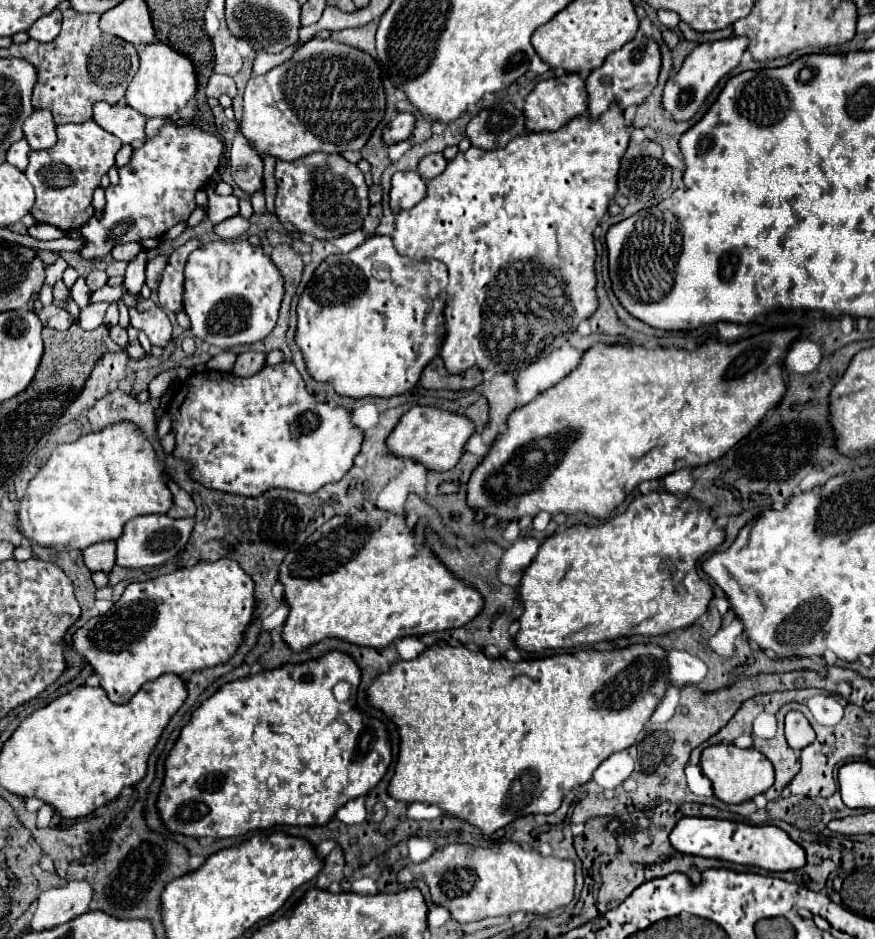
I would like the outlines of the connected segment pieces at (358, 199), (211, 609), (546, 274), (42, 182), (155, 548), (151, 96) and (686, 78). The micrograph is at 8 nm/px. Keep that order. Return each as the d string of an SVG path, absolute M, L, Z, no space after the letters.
M311 153L299 161L281 161L275 163L275 181L277 181L277 193L275 193L275 213L281 221L281 225L287 229L291 227L291 233L307 233L313 235L319 241L331 241L335 237L341 237L351 231L359 231L363 227L363 219L369 213L369 187L363 179L363 173L357 165L349 163L341 155L327 155L327 153Z
M233 559L197 563L193 567L181 567L169 575L159 575L151 581L131 583L107 615L93 617L77 629L73 635L73 649L83 655L95 673L101 675L101 687L107 691L109 699L123 705L145 683L155 681L163 673L183 675L227 663L243 643L245 629L253 621L255 607L255 583L239 563Z
M615 103L597 119L591 119L589 115L579 115L565 123L557 131L529 131L525 135L515 137L509 145L483 151L477 147L469 147L465 153L457 153L455 159L447 161L447 167L441 175L435 179L427 181L427 197L419 205L415 205L409 211L399 213L395 231L391 235L395 249L405 255L405 257L415 257L415 259L439 259L447 265L449 269L449 285L447 285L447 307L445 307L445 327L447 327L447 337L441 347L441 357L447 365L449 373L463 373L469 367L479 367L483 371L499 371L499 373L511 373L519 367L529 365L531 361L537 361L539 357L545 357L551 353L555 347L563 345L577 329L577 325L591 317L597 307L597 275L595 275L595 243L593 243L593 231L607 213L607 207L611 199L617 193L617 173L621 167L621 157L627 151L631 141L631 125L625 123L623 109Z
M93 119L85 123L67 123L57 127L59 141L47 151L31 151L29 165L25 169L27 179L35 187L37 201L31 215L37 223L49 223L65 233L81 229L93 215L93 191L99 187L101 177L115 165L115 153L121 149L121 141L101 129Z
M143 515L127 523L123 537L117 539L117 565L121 567L153 567L175 559L187 545L195 527L195 519L171 519L167 515Z
M151 43L139 53L139 59L141 59L141 67L133 77L125 99L129 107L143 113L147 119L175 115L197 93L197 85L199 85L197 71L187 55L177 53L165 43Z
M731 37L731 39L719 39L711 43L701 43L697 45L691 55L685 59L683 67L679 69L677 75L673 75L663 91L663 109L675 119L675 121L687 121L695 115L695 111L703 105L707 95L713 91L713 87L719 83L721 77L725 77L729 71L733 71L745 49L749 45L747 37Z

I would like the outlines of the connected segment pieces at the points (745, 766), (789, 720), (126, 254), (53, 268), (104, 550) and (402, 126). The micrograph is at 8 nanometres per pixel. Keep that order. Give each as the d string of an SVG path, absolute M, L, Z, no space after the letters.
M733 743L731 745L711 745L701 755L701 769L711 779L715 797L725 803L743 803L753 799L759 793L765 793L773 781L775 781L775 769L773 763L759 753L757 749L739 749Z
M789 711L785 717L785 735L793 749L801 751L815 741L815 731L801 711Z
M125 243L125 245L113 247L111 255L113 255L113 259L117 259L117 261L131 261L141 249L143 249L141 243Z
M59 257L53 265L49 265L49 267L45 269L45 275L47 275L47 277L45 277L45 283L53 287L53 285L63 277L63 271L65 271L67 267L69 267L69 265Z
M103 541L87 547L83 553L83 559L91 571L111 573L115 565L115 541Z
M399 113L385 129L383 129L383 139L385 143L399 143L411 137L415 127L415 115L413 113Z

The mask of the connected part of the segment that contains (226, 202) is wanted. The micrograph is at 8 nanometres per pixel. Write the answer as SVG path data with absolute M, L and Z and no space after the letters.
M207 189L207 195L209 195L209 209L207 209L207 217L213 225L229 219L229 217L235 217L239 213L239 201L235 195L229 195L229 197L221 197L215 193L215 189Z

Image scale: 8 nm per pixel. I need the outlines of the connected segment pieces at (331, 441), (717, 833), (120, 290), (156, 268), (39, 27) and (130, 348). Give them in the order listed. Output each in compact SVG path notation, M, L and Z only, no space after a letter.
M289 361L265 367L253 377L235 377L231 373L217 371L195 373L175 390L169 403L173 431L177 433L175 455L193 465L191 477L207 489L247 497L255 497L273 487L315 493L345 477L353 467L353 459L361 451L363 431L353 425L351 409L319 403L315 395L307 391L303 377Z
M683 817L671 831L671 845L689 855L723 859L739 865L755 865L767 871L795 871L805 865L805 851L775 825L747 825L727 819Z
M105 285L103 289L91 293L91 303L103 303L103 301L115 303L115 301L119 301L123 295L125 295L125 287L121 287L121 285L119 285L119 287L109 287L109 285Z
M157 255L157 257L153 257L149 263L147 263L147 285L151 287L151 291L155 291L157 287L159 287L159 281L161 281L161 273L163 273L163 269L165 269L165 265L167 265L167 255Z
M53 9L51 13L39 17L27 33L35 41L53 41L61 31L61 19L61 9Z
M129 325L127 327L127 333L129 333L129 345L127 345L127 349L125 349L127 355L129 355L131 359L143 359L143 357L145 357L145 349L141 347L141 343L139 343L139 339L137 339L137 329Z

